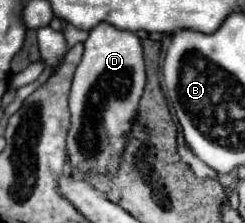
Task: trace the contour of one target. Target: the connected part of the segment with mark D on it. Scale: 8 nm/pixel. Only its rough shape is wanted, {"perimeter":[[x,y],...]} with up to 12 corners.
{"perimeter":[[141,39],[85,41],[69,97],[75,175],[117,171],[143,87]]}

